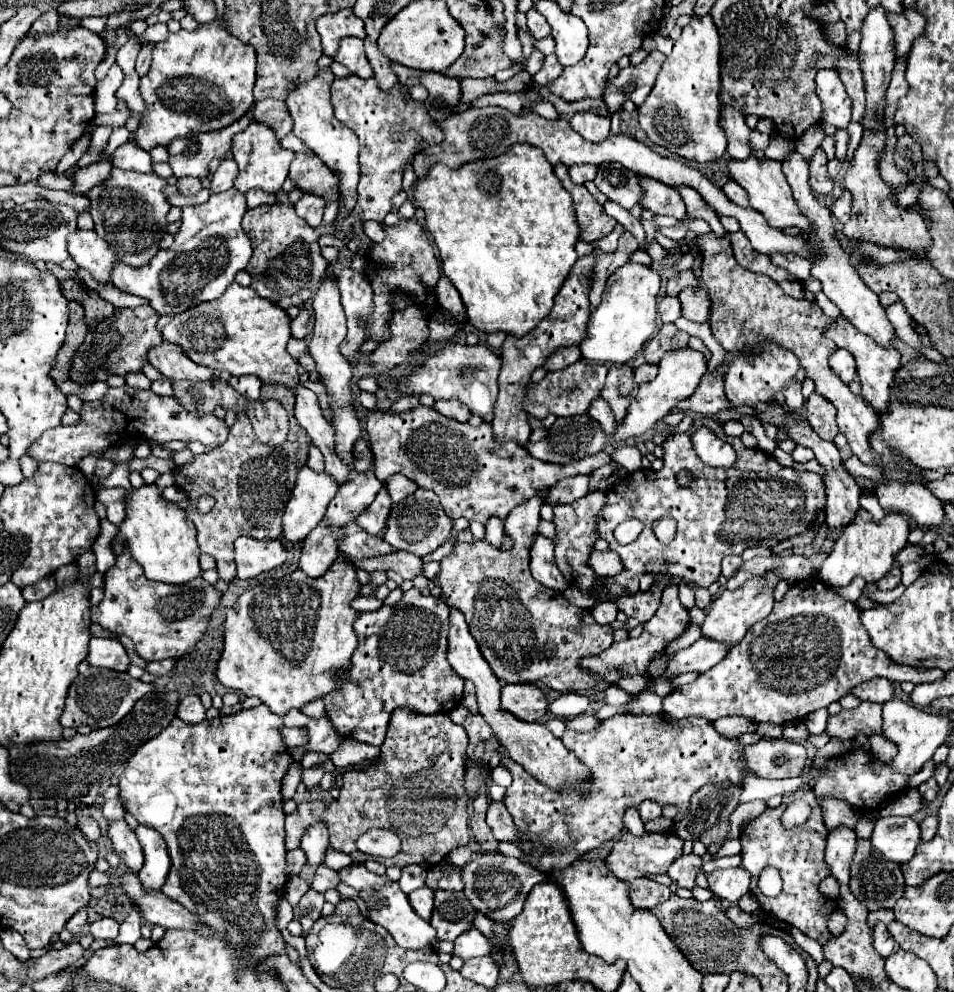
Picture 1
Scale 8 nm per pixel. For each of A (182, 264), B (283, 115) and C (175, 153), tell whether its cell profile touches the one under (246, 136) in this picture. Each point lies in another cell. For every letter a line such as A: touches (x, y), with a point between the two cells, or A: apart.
A: touches (238, 190)
B: touches (268, 126)
C: touches (239, 132)

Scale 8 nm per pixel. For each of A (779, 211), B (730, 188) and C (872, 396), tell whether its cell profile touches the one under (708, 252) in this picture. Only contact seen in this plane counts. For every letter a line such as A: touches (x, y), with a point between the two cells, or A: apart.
A: apart
B: apart
C: touches (828, 337)

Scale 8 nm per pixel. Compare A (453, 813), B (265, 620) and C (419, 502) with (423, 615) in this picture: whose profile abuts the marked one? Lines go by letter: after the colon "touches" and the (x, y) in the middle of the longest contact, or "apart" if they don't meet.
A: touches (412, 710)
B: touches (350, 659)
C: apart

